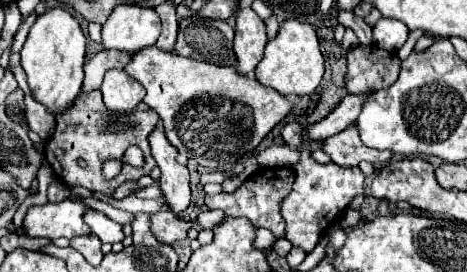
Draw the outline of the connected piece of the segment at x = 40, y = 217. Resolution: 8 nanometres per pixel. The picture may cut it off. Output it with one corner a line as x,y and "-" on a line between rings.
64,200
58,204
44,204
44,206
30,206
22,224
26,236
44,236
56,240
60,236
74,238
88,234
90,228
82,222
84,206
80,202

